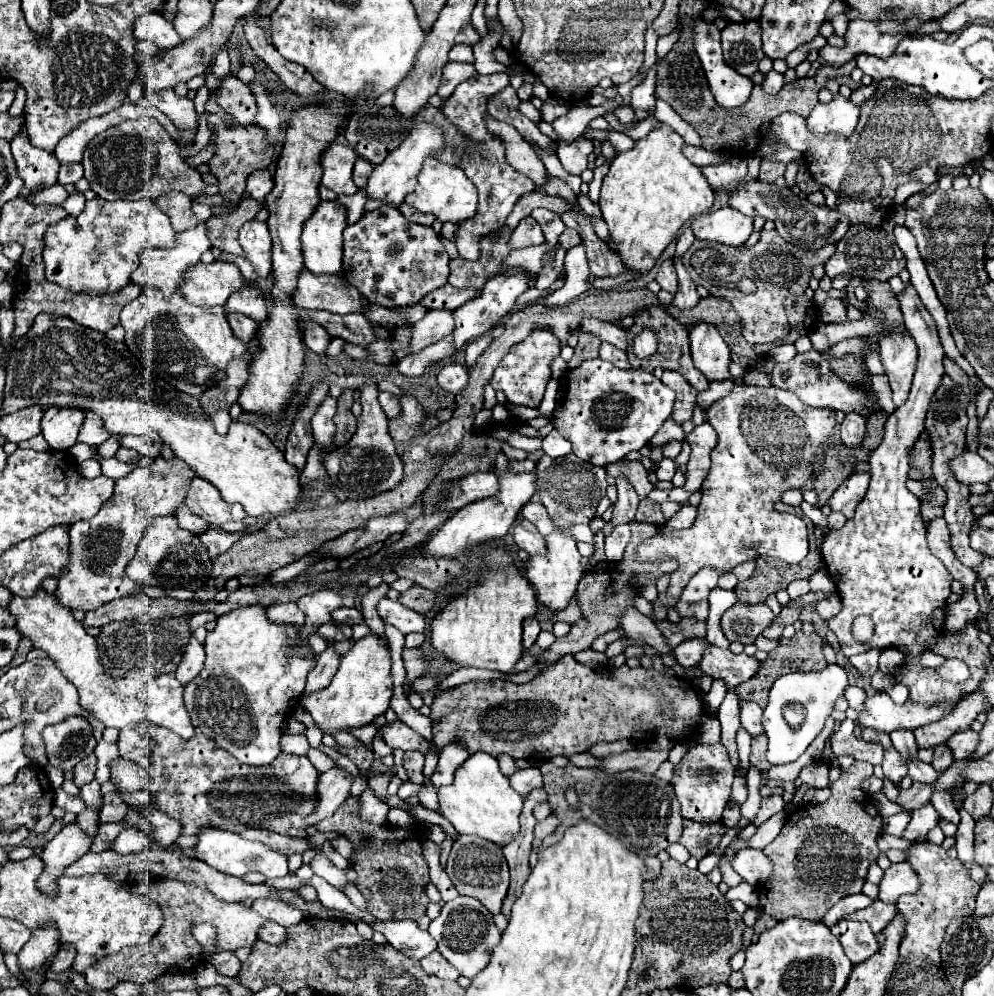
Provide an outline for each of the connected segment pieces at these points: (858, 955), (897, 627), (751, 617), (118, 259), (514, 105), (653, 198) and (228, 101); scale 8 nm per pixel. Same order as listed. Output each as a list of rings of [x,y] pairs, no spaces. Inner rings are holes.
[[[840,920],[830,930],[840,940],[842,948],[844,948],[846,956],[852,960],[852,964],[860,964],[866,958],[874,956],[874,952],[878,952],[876,936],[872,934],[872,930],[866,922]]]
[[[910,282],[898,294],[898,302],[902,302],[900,308],[904,314],[906,328],[918,346],[918,366],[916,366],[916,374],[914,374],[912,392],[910,392],[910,398],[906,400],[906,404],[900,406],[894,414],[890,414],[886,420],[884,440],[870,456],[870,468],[872,468],[870,486],[868,486],[868,492],[862,498],[862,502],[856,506],[854,518],[848,520],[844,528],[830,530],[822,544],[826,572],[834,580],[836,590],[842,598],[842,612],[838,616],[834,616],[832,620],[828,620],[828,626],[838,636],[840,648],[846,656],[854,656],[854,654],[860,654],[860,652],[866,652],[872,648],[884,650],[890,646],[904,650],[906,656],[914,656],[914,652],[924,650],[928,644],[938,640],[938,632],[942,630],[942,624],[944,624],[946,598],[950,596],[950,584],[954,580],[950,576],[950,572],[946,572],[946,566],[936,556],[932,556],[932,552],[926,544],[926,526],[920,516],[920,500],[906,488],[908,468],[910,468],[910,460],[906,460],[906,452],[910,452],[910,444],[914,444],[914,440],[918,440],[920,434],[924,432],[924,418],[926,418],[930,398],[932,398],[934,390],[938,388],[942,374],[944,374],[944,366],[942,366],[944,350],[942,350],[940,338],[938,338],[934,318],[928,314],[918,292],[914,290],[914,286]],[[862,614],[870,616],[874,622],[874,636],[870,642],[856,642],[852,636],[852,622],[854,622],[854,618],[858,618]]]
[[[736,602],[722,614],[720,628],[730,642],[754,644],[756,636],[774,620],[772,610],[766,604],[742,604]]]
[[[94,198],[78,216],[66,216],[50,224],[44,232],[44,264],[46,280],[78,294],[104,296],[116,294],[130,284],[130,274],[136,268],[136,258],[148,246],[168,248],[174,244],[174,230],[168,216],[154,200],[116,200],[108,202]]]
[[[506,86],[502,92],[496,92],[488,100],[488,114],[500,122],[514,126],[526,138],[526,142],[538,144],[544,150],[552,150],[552,140],[544,136],[538,130],[538,126],[518,110],[518,106],[520,106],[520,98],[516,96],[516,90],[512,86]]]
[[[670,126],[652,130],[646,138],[624,154],[618,154],[602,182],[600,212],[608,224],[608,248],[616,252],[626,270],[636,276],[648,274],[658,256],[678,236],[678,230],[692,218],[708,212],[714,192],[700,168],[682,154],[682,136]]]
[[[230,76],[222,82],[220,90],[216,92],[218,104],[230,112],[240,126],[256,124],[256,96],[248,84],[242,84],[238,78]]]

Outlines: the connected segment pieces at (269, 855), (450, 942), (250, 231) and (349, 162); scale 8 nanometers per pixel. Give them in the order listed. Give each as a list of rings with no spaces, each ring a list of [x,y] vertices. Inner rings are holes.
[[[202,828],[198,832],[198,844],[194,846],[196,858],[206,862],[208,866],[230,874],[230,876],[244,876],[246,872],[262,872],[266,878],[276,878],[276,876],[286,876],[288,874],[288,860],[286,856],[278,852],[270,852],[264,844],[242,840],[238,834],[226,832],[226,830],[214,830],[214,828]]]
[[[458,896],[442,906],[438,918],[430,922],[430,936],[438,942],[438,952],[466,978],[474,978],[490,962],[492,948],[500,942],[500,932],[486,908],[470,896]]]
[[[246,222],[240,230],[240,244],[246,252],[248,262],[254,264],[258,276],[266,278],[272,270],[272,238],[266,222]]]
[[[332,144],[322,158],[322,168],[324,168],[322,184],[336,194],[356,194],[358,188],[352,180],[352,168],[356,158],[358,154],[352,148]]]

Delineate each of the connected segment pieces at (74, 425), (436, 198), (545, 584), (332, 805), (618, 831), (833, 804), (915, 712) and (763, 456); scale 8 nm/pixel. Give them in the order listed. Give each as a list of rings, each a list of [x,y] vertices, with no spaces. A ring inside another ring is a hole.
[[[52,406],[42,418],[42,436],[54,450],[68,450],[76,444],[80,426],[84,424],[86,412],[80,408]]]
[[[426,158],[424,166],[418,174],[418,184],[414,194],[406,198],[406,204],[424,214],[434,214],[440,222],[458,224],[466,218],[472,218],[478,208],[478,192],[470,178],[458,166],[448,166],[436,158]]]
[[[552,532],[550,536],[546,536],[546,542],[548,542],[548,554],[530,558],[526,578],[536,588],[538,602],[548,612],[558,612],[558,610],[562,610],[562,608],[566,608],[570,604],[570,600],[576,594],[576,586],[578,586],[580,578],[584,576],[584,568],[580,564],[582,556],[580,556],[580,552],[576,548],[576,540],[570,538],[570,536],[564,536],[562,532]]]
[[[336,766],[320,774],[316,786],[318,806],[310,816],[306,816],[306,824],[318,826],[322,820],[330,818],[336,812],[336,808],[350,796],[350,784],[352,784],[352,776],[344,768]]]
[[[538,762],[538,768],[544,776],[544,788],[548,794],[550,808],[554,816],[562,822],[556,834],[562,834],[578,820],[588,820],[604,828],[608,834],[616,836],[628,850],[632,850],[640,858],[656,856],[658,852],[674,844],[682,834],[682,816],[674,790],[670,784],[662,784],[654,776],[646,776],[642,772],[632,770],[608,774],[596,768],[578,768],[574,764],[558,768],[552,762]],[[568,786],[576,788],[580,794],[578,812],[570,812],[568,802],[564,800],[564,790]]]
[[[854,762],[842,770],[840,778],[830,784],[832,796],[816,808],[800,808],[788,816],[778,838],[764,848],[764,854],[774,862],[774,872],[766,886],[758,890],[758,910],[776,920],[802,916],[822,922],[824,914],[844,896],[862,892],[868,866],[878,854],[876,838],[884,824],[874,802],[862,790],[862,780],[872,776],[872,766]]]
[[[878,692],[872,698],[866,698],[864,710],[860,714],[860,722],[868,728],[882,730],[882,732],[892,732],[892,730],[916,730],[918,726],[930,724],[946,716],[956,702],[942,702],[934,706],[926,704],[916,704],[912,700],[904,704],[894,704],[892,698],[886,692]]]
[[[734,386],[732,392],[714,402],[712,408],[706,412],[708,422],[718,432],[718,446],[712,452],[712,466],[702,484],[702,500],[698,506],[696,522],[678,532],[662,532],[654,538],[646,540],[637,549],[636,557],[641,562],[654,562],[661,559],[678,560],[678,570],[670,574],[670,586],[666,594],[658,594],[654,600],[654,620],[666,620],[668,608],[674,608],[680,592],[688,584],[688,580],[702,568],[712,566],[720,572],[732,572],[734,566],[758,558],[770,556],[778,558],[786,564],[798,564],[808,554],[808,530],[806,524],[798,516],[782,514],[774,510],[774,502],[780,500],[780,494],[788,488],[804,488],[804,484],[814,474],[814,464],[818,454],[822,454],[824,446],[832,440],[836,432],[836,418],[834,412],[828,408],[810,408],[802,404],[798,398],[792,396],[794,392],[786,392],[782,388],[758,388],[758,386]]]

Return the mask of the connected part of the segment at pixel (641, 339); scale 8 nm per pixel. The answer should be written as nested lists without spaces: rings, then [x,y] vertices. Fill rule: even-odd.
[[[642,330],[642,332],[634,338],[634,352],[636,352],[638,358],[646,358],[646,356],[654,354],[656,346],[658,346],[658,340],[656,340],[654,332],[650,332],[650,330]]]

